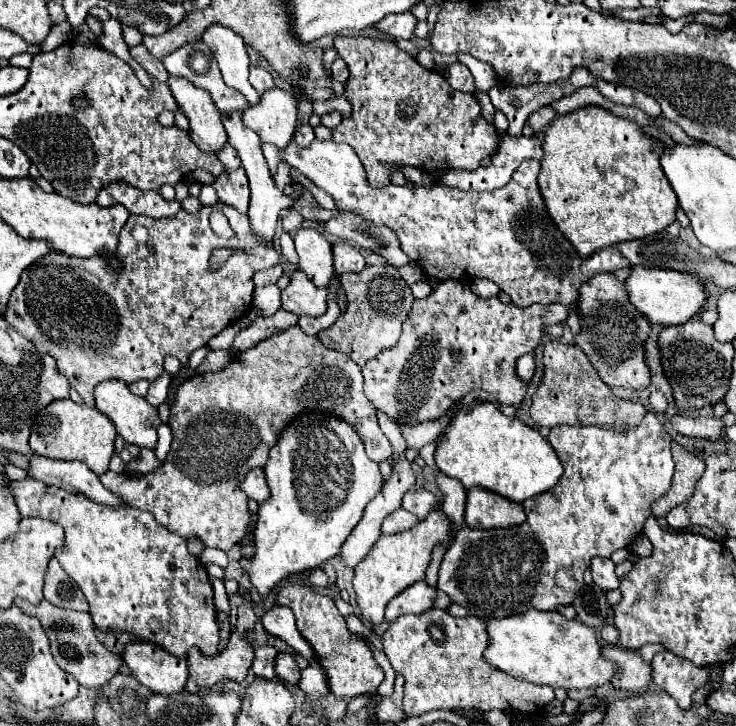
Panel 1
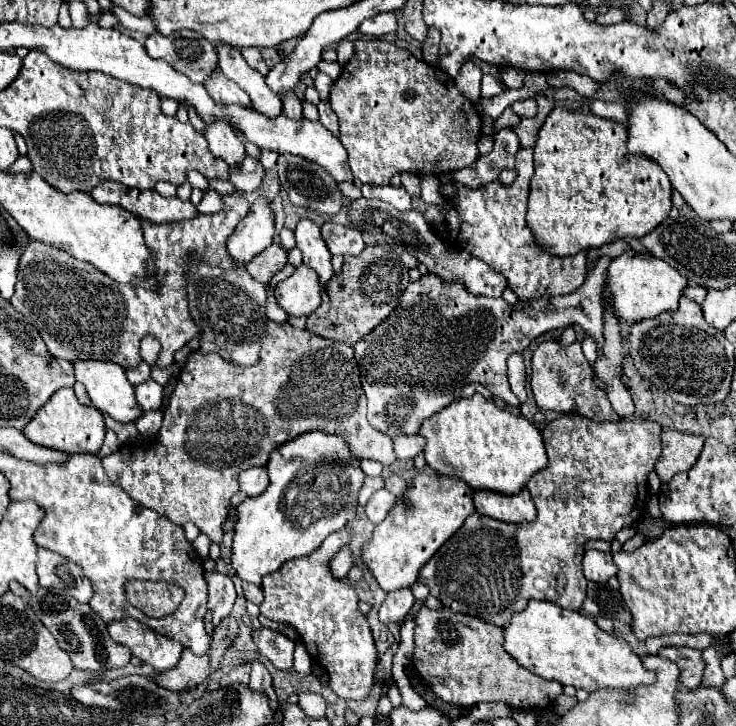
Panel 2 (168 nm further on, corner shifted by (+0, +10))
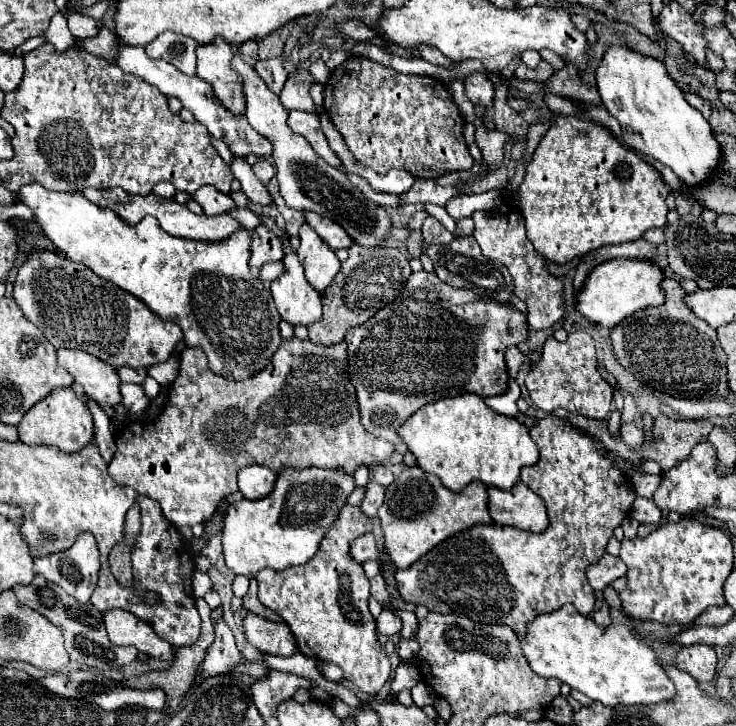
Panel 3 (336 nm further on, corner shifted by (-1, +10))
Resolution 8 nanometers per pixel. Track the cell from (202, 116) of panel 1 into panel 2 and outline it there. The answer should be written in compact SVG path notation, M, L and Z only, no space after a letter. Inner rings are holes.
M223 121L207 125L205 139L209 143L209 151L215 157L223 159L231 169L237 169L241 161L247 157L245 145L239 141L235 131L229 125L225 125Z

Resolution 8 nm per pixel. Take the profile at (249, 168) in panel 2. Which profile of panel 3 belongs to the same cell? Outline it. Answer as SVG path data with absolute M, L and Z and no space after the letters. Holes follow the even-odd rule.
M258 159L258 163L252 165L252 169L254 169L256 177L262 181L262 185L268 185L270 179L276 175L276 169L268 159Z

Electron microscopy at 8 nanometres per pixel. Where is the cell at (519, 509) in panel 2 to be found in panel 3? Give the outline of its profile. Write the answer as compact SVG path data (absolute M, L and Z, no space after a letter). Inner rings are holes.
M518 481L510 491L488 487L488 511L494 523L542 531L548 527L548 515L542 499Z

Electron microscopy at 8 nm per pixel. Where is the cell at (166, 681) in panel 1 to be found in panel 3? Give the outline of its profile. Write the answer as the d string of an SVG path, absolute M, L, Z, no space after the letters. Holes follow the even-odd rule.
M124 609L106 611L104 625L114 645L132 645L140 653L146 653L160 661L170 661L174 657L174 647L162 637L158 637L146 621L140 621L130 611Z

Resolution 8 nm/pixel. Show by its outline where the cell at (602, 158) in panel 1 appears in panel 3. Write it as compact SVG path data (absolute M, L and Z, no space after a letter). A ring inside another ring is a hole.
M558 115L552 119L550 129L540 139L534 157L528 163L526 177L514 195L534 249L548 261L560 265L604 245L628 243L640 239L648 229L664 227L668 213L666 197L668 185L664 183L660 171L656 171L638 153L624 147L602 123L574 115Z

